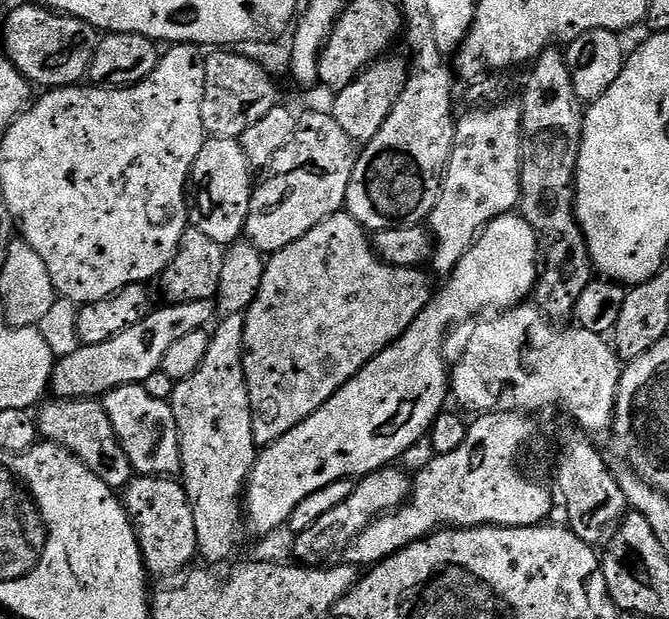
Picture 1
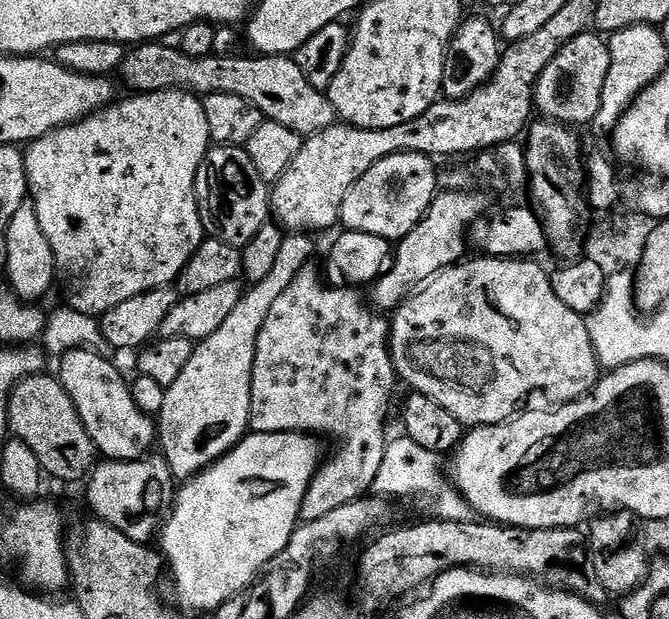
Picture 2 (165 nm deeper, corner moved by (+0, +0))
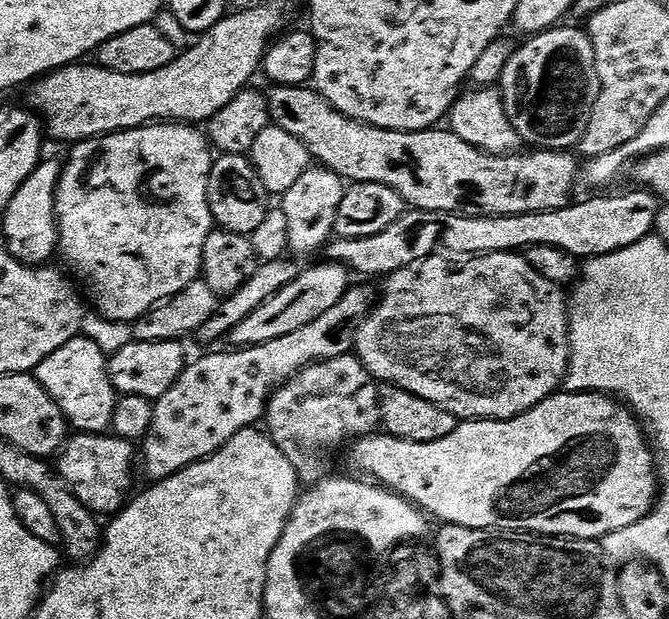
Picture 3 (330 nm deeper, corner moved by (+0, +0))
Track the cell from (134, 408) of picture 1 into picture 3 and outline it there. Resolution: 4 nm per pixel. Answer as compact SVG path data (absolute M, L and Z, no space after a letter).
M83 334L66 342L62 350L54 350L36 367L34 375L77 433L104 434L111 429L118 393L108 377L108 356Z

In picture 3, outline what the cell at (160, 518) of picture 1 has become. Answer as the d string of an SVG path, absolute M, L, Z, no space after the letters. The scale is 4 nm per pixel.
M81 432L73 435L59 453L58 471L68 489L91 512L115 514L124 507L132 488L132 467L137 467L138 452L133 441L115 434Z

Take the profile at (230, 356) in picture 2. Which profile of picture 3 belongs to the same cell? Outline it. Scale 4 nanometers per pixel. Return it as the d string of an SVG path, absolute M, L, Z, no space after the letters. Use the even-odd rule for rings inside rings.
M313 166L286 190L282 197L282 207L286 214L286 234L289 249L297 257L308 256L325 247L333 239L336 226L338 206L342 206L342 198L346 191L345 181L323 166ZM300 255L300 256L299 256Z

